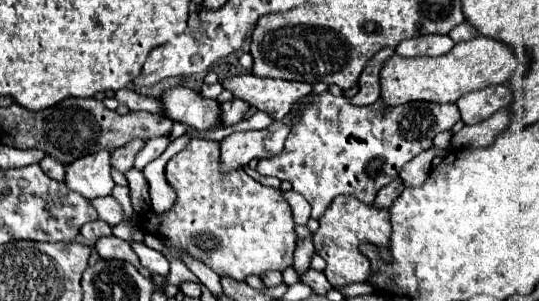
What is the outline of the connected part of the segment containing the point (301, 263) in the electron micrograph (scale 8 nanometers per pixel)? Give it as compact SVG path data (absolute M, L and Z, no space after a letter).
M309 237L309 239L299 239L299 241L297 241L293 269L297 271L297 275L299 275L299 277L303 277L303 275L305 275L305 269L309 269L313 253L315 253L315 247L313 247L311 237Z

